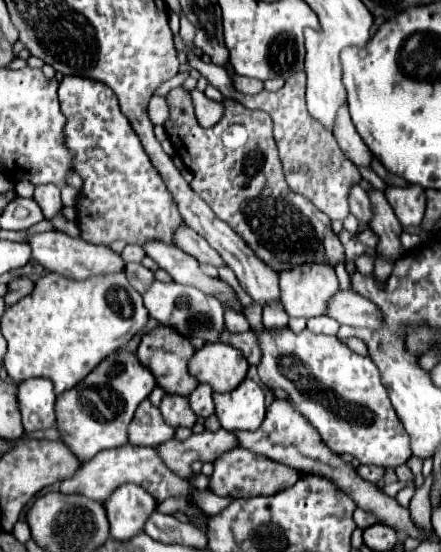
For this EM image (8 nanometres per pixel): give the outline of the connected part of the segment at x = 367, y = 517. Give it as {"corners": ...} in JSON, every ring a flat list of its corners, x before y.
{"corners":[[357,508,357,510,355,510,355,514,353,514,353,518,355,518,357,528,361,528,361,530,369,528,371,524,381,522,381,520,377,520,377,516,375,516,373,512,367,512,367,510,363,510,363,508]]}

